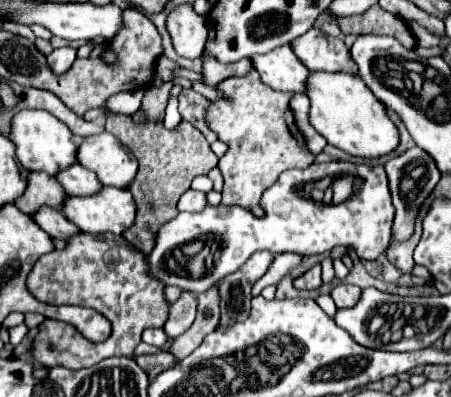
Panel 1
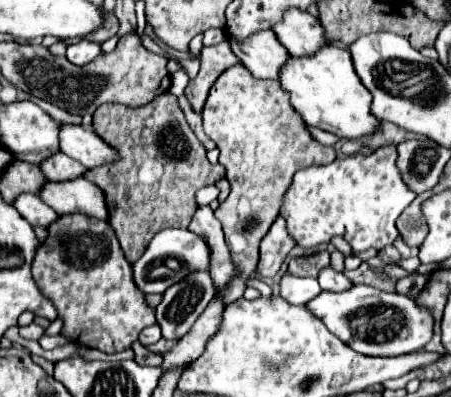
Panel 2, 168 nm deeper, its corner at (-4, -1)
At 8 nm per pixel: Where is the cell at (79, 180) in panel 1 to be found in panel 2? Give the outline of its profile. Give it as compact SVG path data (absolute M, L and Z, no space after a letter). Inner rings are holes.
M57 152L49 158L45 158L41 164L39 164L43 176L51 182L63 182L63 180L73 180L73 178L79 178L83 176L85 172L85 166L83 164L77 164L75 160L71 160L69 156L65 156L63 152Z

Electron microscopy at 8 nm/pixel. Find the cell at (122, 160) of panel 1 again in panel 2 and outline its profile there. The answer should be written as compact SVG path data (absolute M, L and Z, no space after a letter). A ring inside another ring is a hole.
M63 124L59 128L59 150L85 168L117 160L117 154L93 130L85 130L79 124Z

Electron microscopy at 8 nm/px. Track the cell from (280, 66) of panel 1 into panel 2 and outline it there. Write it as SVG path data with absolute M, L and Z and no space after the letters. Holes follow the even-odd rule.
M271 30L255 32L241 42L229 38L229 44L233 54L255 78L277 80L277 72L281 70L281 64L285 64L285 56L289 56L289 52L277 44Z

